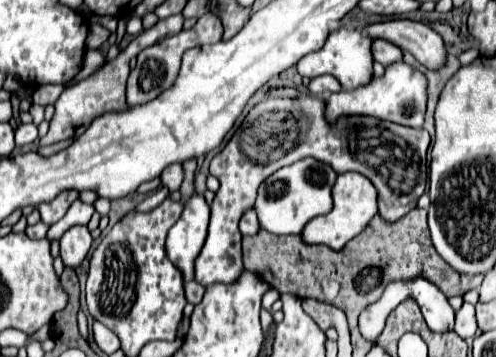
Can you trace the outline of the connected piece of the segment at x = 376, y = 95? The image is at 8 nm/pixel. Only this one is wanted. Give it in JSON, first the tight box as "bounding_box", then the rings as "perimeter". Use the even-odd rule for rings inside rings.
{"bounding_box":[325,63,425,127],"perimeter":[[[393,63],[385,69],[383,77],[373,77],[373,81],[365,87],[359,87],[355,91],[339,91],[331,93],[325,99],[325,119],[327,123],[335,123],[339,117],[351,117],[351,115],[371,115],[383,121],[407,125],[407,127],[421,127],[425,117],[425,77],[417,69],[413,69],[407,63]]]}

